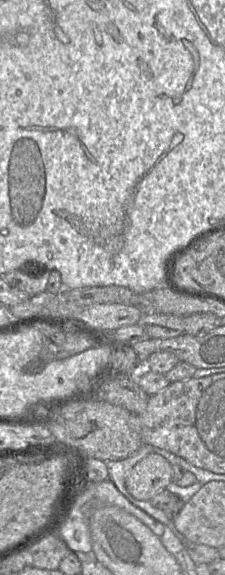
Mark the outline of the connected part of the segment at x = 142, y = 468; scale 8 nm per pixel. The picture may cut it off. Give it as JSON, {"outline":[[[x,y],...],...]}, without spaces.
{"outline":[[[150,453],[140,460],[128,473],[125,486],[140,501],[150,501],[173,482],[171,463],[157,453]]]}

